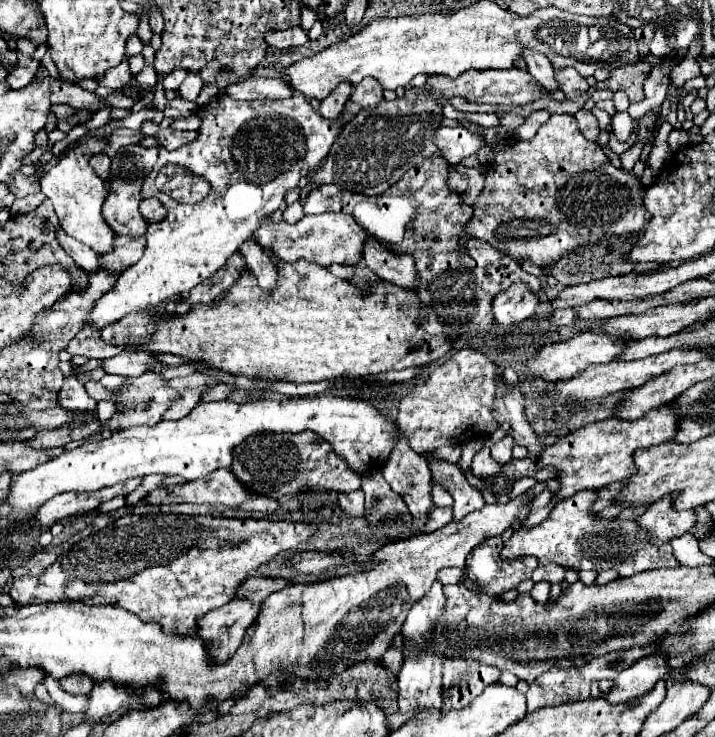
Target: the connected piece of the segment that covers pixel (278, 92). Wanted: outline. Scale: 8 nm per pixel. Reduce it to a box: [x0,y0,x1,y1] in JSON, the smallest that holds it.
[227,78,295,100]

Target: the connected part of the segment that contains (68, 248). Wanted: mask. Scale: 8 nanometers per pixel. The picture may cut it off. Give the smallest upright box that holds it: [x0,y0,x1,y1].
[59,232,101,274]

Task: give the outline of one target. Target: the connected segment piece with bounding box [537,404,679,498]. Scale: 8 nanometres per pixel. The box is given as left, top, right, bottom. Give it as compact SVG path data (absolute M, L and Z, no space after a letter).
M671 404L651 410L651 414L639 420L623 420L613 416L587 424L561 438L557 444L547 446L537 460L537 466L555 466L561 472L559 498L569 498L579 490L599 490L605 484L631 478L631 474L635 474L635 460L631 454L651 444L671 442L675 438L675 430L679 430L679 426L675 426L675 408Z

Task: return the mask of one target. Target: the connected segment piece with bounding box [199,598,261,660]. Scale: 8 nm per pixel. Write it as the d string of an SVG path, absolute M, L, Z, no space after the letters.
M233 598L225 606L215 608L199 618L199 634L211 644L215 658L227 660L227 656L239 648L245 630L259 616L259 610L261 602L251 602L249 598Z

